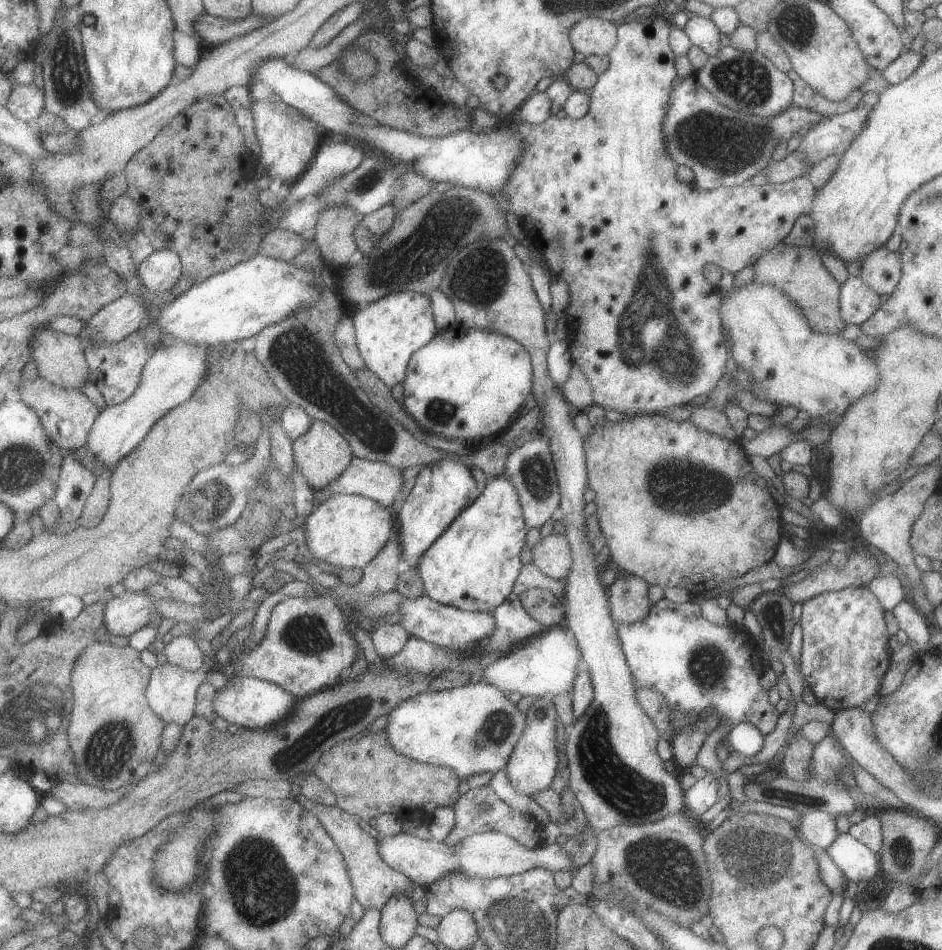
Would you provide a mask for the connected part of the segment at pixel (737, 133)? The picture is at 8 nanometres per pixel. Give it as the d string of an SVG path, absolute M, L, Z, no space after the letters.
M695 72L686 77L677 75L673 78L668 100L669 106L666 108L660 126L667 156L677 166L683 164L683 166L690 168L693 172L695 185L707 190L739 186L749 181L752 176L762 172L768 166L775 146L786 144L794 134L803 137L822 118L819 113L791 103L782 111L773 113L768 117L733 112L715 100L713 95L697 82Z

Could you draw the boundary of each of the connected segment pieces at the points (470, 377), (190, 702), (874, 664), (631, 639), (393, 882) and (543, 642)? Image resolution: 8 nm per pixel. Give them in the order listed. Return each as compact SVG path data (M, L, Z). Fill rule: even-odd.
M457 322L444 331L438 331L429 344L416 350L403 384L406 394L403 405L422 429L467 443L487 438L489 434L495 436L509 428L515 414L532 393L534 364L528 349L513 337L502 332L469 329Z
M167 662L152 670L148 699L167 723L184 727L197 710L197 690L205 682L203 670L190 671Z
M847 587L840 591L822 592L802 602L800 626L802 645L803 679L820 704L828 709L861 707L869 698L879 696L880 686L890 665L891 654L887 652L888 634L883 619L884 610L877 597L867 587Z
M663 598L651 604L651 610L643 620L631 624L617 623L615 627L636 686L655 689L670 710L696 714L697 717L701 712L711 710L713 714L723 716L727 728L723 741L727 740L729 730L739 723L751 723L764 737L775 728L780 714L769 703L767 691L761 685L761 676L766 670L763 650L742 626L710 623L701 614L697 602L673 603Z
M303 794L295 798L309 812L312 812L319 818L321 824L324 824L325 830L336 841L341 854L348 864L348 871L355 887L356 899L363 906L364 910L370 908L382 909L388 903L388 900L397 893L405 893L411 896L411 882L409 882L408 876L385 862L385 859L379 852L378 840L361 828L358 817L349 814L349 812L343 810L339 805L321 804Z
M567 626L553 627L522 643L508 657L489 665L483 670L483 682L495 685L506 693L552 698L566 692L573 694L583 665L582 650L570 629Z

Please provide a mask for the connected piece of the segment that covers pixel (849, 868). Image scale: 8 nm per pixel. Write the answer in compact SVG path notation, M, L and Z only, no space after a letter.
M849 833L838 834L828 846L827 853L831 860L842 870L846 880L857 883L860 880L868 882L874 876L880 874L878 856L871 852L864 844L855 840Z

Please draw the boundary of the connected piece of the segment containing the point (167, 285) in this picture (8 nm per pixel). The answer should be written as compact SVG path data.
M155 250L139 266L144 284L155 294L165 295L184 276L184 263L178 252Z

